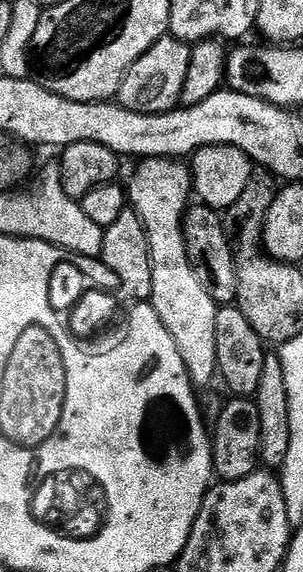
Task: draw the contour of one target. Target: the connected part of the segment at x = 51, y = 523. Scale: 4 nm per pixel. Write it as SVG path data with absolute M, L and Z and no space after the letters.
M76 465L70 471L58 470L56 473L46 473L37 467L28 469L28 517L40 529L52 533L59 541L73 541L75 545L88 545L88 541L100 541L99 531L78 531L72 530L72 525L84 521L88 513L80 509L80 505L88 505L92 501L92 493L103 494L104 488L100 477L92 473L92 469L84 469L84 465Z

